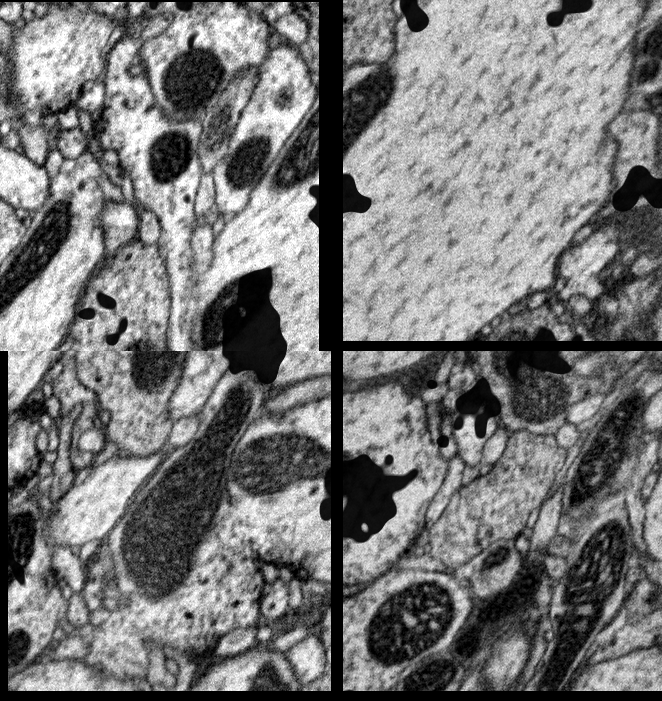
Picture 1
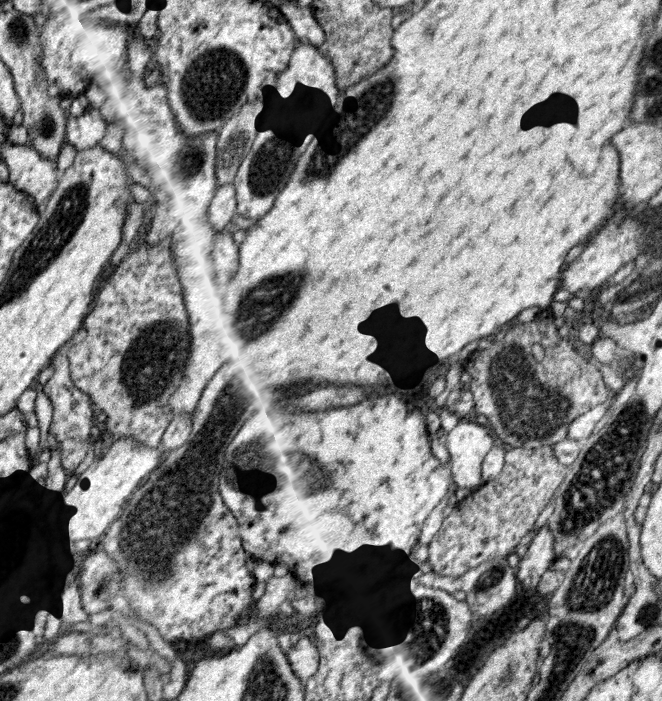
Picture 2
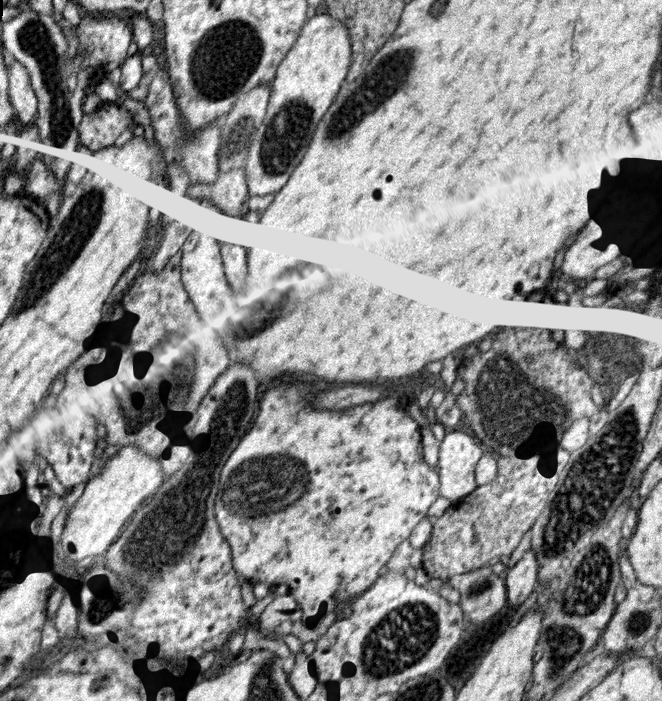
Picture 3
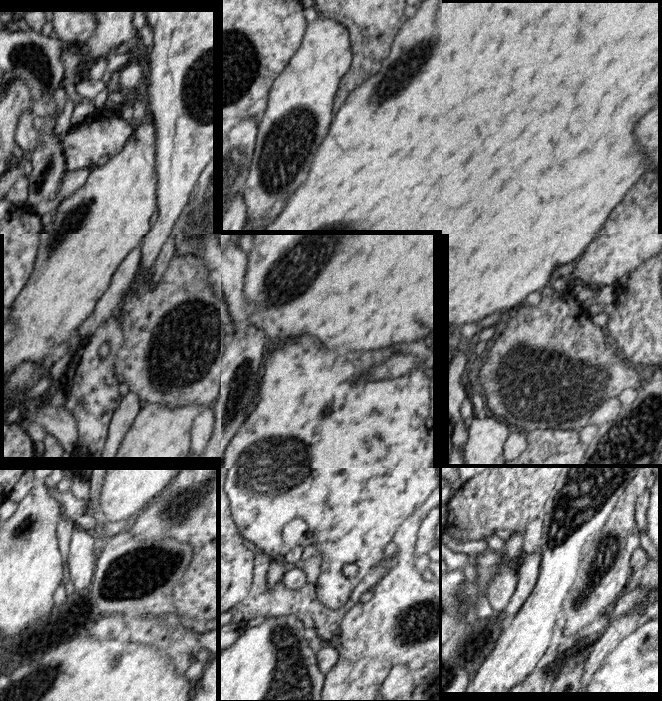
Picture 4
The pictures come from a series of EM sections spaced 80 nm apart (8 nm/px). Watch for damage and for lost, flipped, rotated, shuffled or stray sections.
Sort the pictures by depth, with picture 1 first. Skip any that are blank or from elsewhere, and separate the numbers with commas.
1, 2, 3, 4

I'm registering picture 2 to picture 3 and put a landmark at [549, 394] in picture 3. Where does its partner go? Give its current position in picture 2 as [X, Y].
[564, 384]

